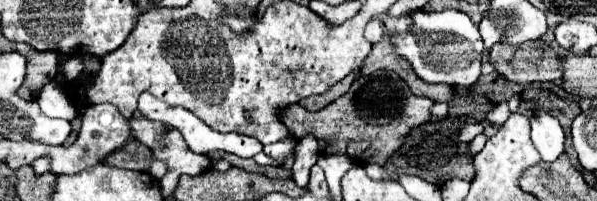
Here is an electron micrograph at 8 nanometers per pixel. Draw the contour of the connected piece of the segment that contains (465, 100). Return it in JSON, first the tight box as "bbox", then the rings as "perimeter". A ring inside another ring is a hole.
{"bbox":[448,71,524,121],"perimeter":[[[496,71],[490,75],[482,75],[474,85],[470,87],[458,87],[454,89],[452,99],[448,101],[448,115],[468,115],[476,121],[484,121],[490,107],[494,107],[500,101],[510,99],[510,93],[522,93],[524,85],[510,83]]]}

